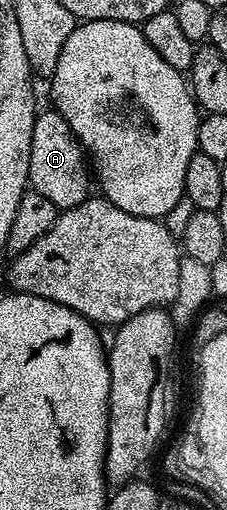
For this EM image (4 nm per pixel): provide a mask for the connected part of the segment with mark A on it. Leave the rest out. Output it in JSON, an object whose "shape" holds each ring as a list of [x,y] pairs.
{"shape":[[[54,109],[40,110],[35,116],[33,145],[29,153],[30,190],[41,193],[41,197],[49,197],[55,207],[66,209],[88,199],[87,186],[90,183],[92,186],[93,179],[89,174],[89,163],[83,146],[79,144],[73,129],[69,129],[65,117],[61,117]]]}

